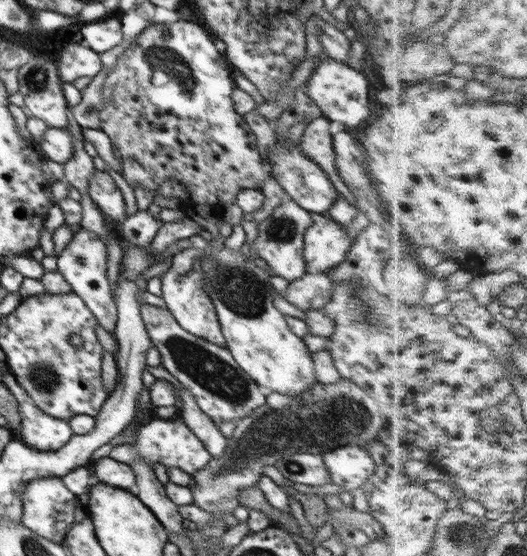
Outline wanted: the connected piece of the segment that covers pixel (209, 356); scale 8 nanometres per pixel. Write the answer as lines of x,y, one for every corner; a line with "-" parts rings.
144,303
140,313
151,343
162,356
162,367
187,389
214,424
242,419
264,405
266,392
238,366
227,348
188,333
166,308

